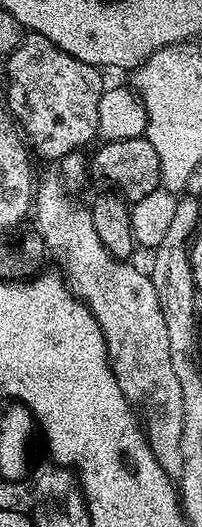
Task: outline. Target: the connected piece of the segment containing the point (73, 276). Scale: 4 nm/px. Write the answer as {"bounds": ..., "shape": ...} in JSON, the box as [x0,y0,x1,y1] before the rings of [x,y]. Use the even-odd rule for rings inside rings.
{"bounds":[34,174,183,477],"shape":[[[59,174],[48,175],[39,180],[34,191],[34,226],[42,233],[45,248],[60,258],[64,266],[63,278],[66,280],[71,292],[80,302],[90,309],[95,317],[101,333],[104,335],[104,344],[108,350],[108,361],[112,364],[112,372],[118,381],[129,404],[138,412],[142,420],[144,434],[148,436],[148,444],[156,459],[162,465],[166,474],[179,477],[183,473],[183,459],[181,448],[183,409],[182,386],[177,374],[174,373],[173,362],[170,357],[169,334],[166,331],[166,320],[159,304],[158,293],[152,284],[152,277],[147,270],[139,271],[128,261],[121,261],[111,255],[98,238],[94,230],[91,210],[84,207],[67,191],[65,180]]]}

